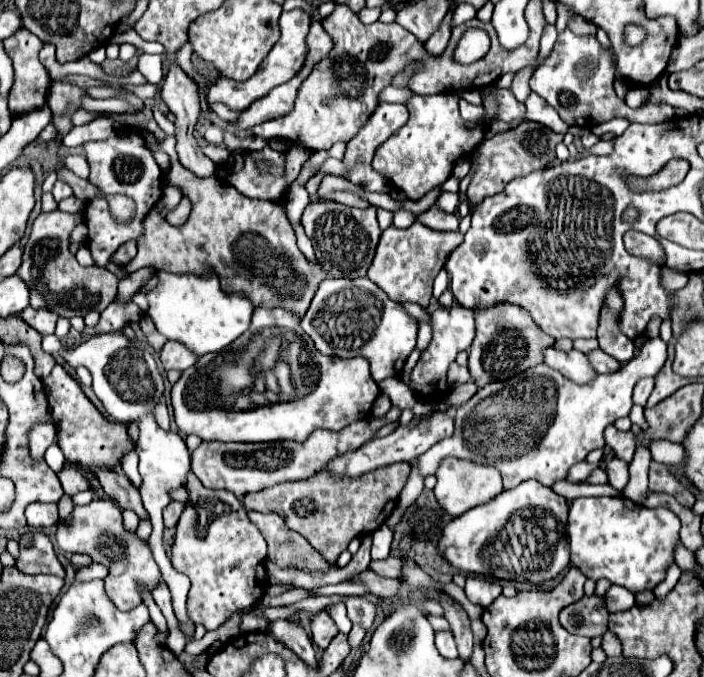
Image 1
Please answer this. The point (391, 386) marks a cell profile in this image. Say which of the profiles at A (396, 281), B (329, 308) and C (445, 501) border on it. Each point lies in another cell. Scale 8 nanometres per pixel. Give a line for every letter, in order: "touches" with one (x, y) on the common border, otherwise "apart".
A: apart
B: touches (388, 377)
C: apart

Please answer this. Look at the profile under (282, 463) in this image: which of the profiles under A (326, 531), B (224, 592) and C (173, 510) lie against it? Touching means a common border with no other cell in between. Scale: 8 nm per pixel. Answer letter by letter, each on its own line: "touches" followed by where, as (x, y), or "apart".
A: touches (281, 483)
B: touches (215, 488)
C: apart

